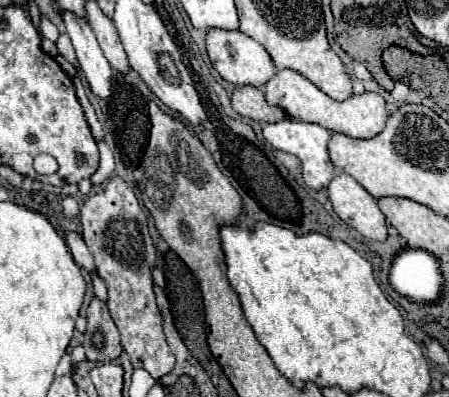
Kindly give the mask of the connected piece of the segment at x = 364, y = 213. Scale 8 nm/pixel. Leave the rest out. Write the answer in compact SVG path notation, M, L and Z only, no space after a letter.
M337 173L327 187L335 213L363 237L385 241L387 221L381 213L377 199L371 197L351 175Z

